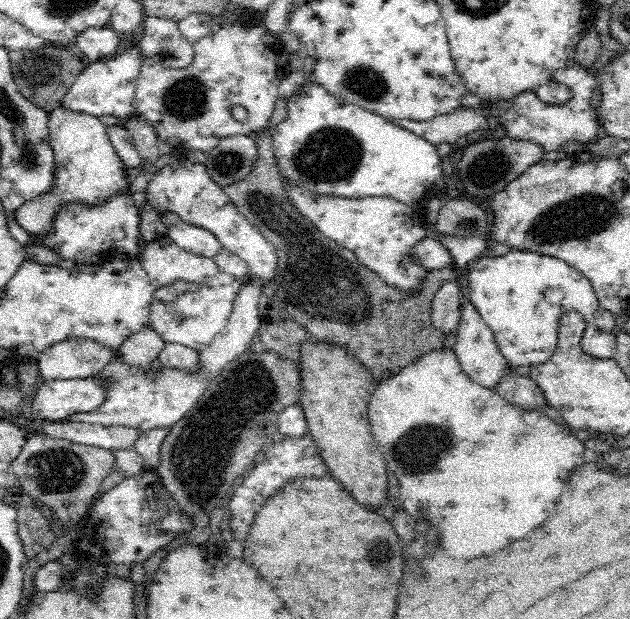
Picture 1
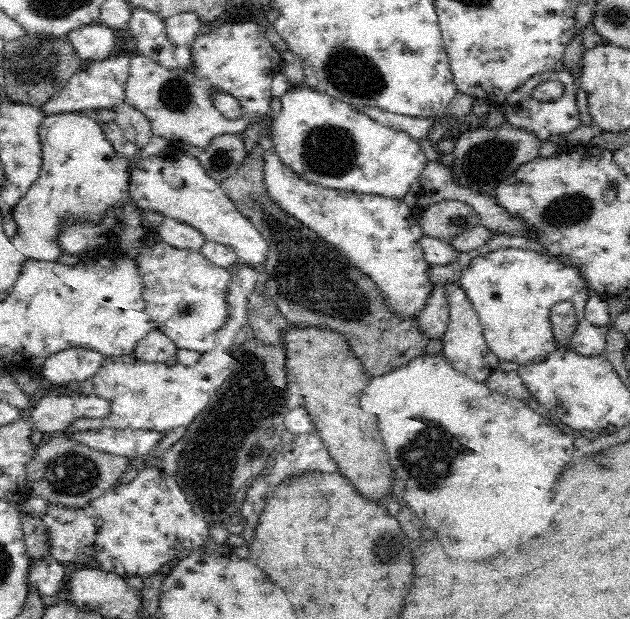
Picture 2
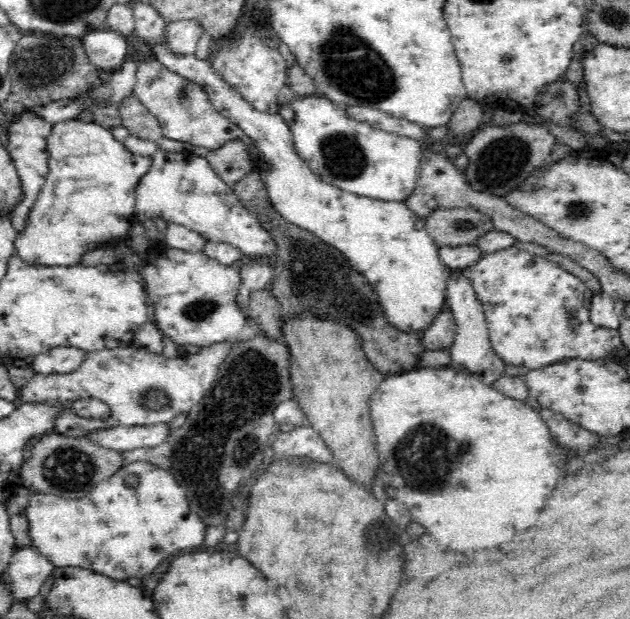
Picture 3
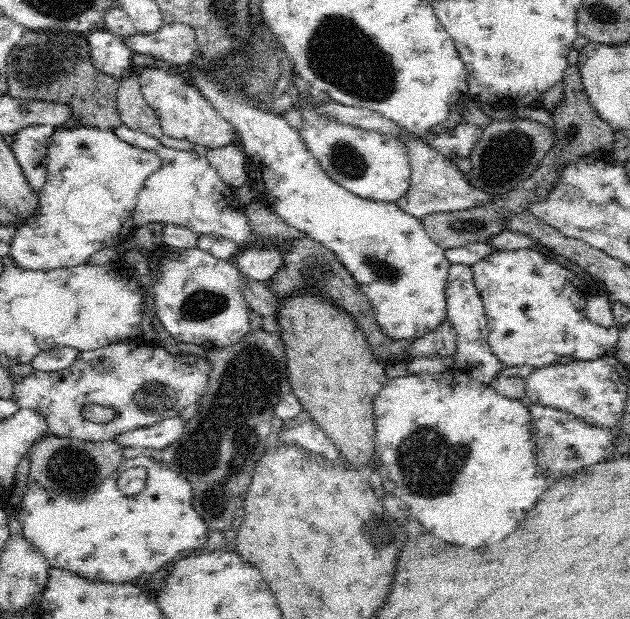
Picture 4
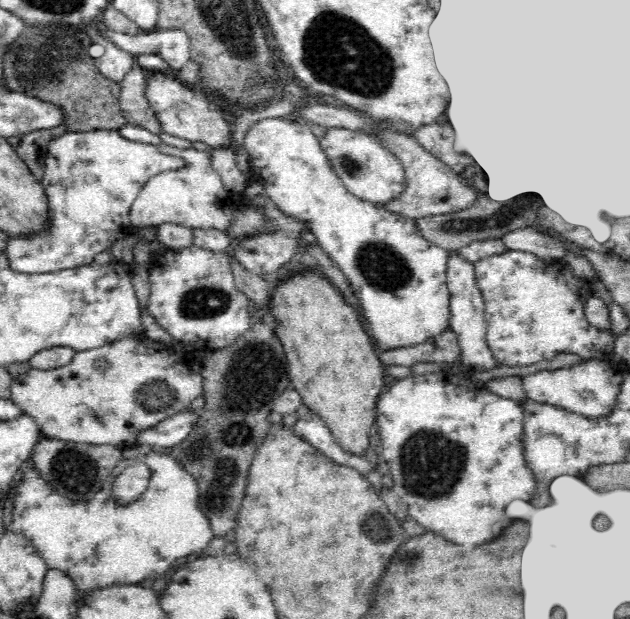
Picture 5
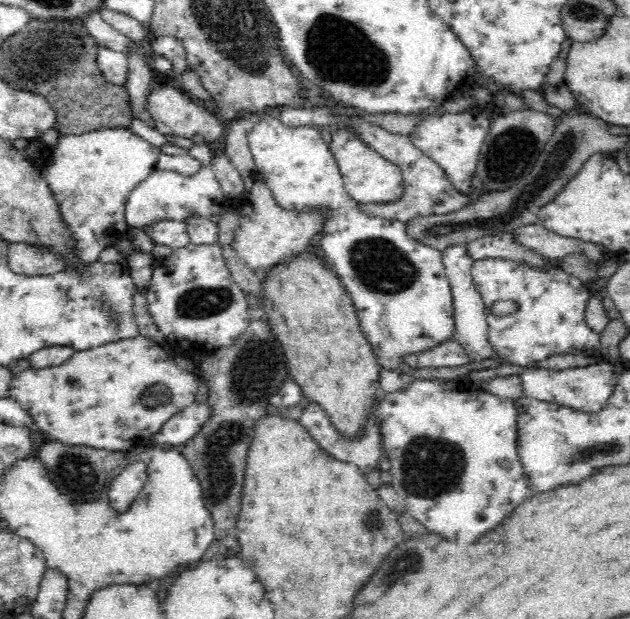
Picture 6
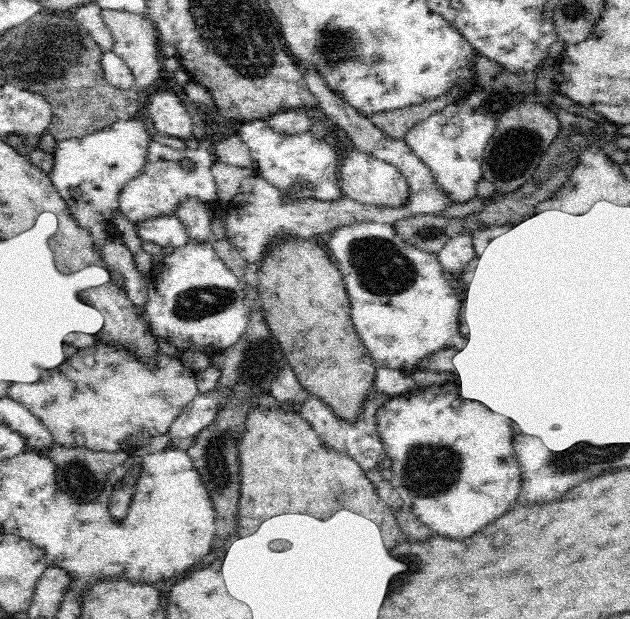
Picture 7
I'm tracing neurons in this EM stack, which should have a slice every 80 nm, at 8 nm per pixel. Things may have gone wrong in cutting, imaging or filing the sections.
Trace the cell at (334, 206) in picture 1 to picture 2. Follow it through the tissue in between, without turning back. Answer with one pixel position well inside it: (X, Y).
(379, 234)

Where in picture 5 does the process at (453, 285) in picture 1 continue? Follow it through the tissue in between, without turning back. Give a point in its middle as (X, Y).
(444, 349)

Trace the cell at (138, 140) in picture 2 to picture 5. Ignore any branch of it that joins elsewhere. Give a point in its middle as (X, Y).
(135, 107)

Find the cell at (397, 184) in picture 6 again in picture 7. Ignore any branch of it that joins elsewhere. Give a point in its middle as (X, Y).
(366, 179)

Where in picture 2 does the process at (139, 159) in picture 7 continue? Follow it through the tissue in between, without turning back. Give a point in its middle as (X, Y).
(82, 177)

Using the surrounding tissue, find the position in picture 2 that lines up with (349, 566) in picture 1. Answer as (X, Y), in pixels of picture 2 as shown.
(357, 570)

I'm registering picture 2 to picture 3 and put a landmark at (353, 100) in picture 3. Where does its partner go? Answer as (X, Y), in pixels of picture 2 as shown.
(345, 96)

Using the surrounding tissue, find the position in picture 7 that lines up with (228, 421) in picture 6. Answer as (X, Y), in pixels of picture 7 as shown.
(228, 421)

